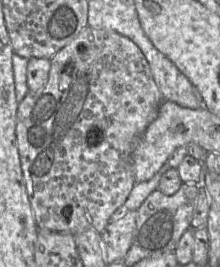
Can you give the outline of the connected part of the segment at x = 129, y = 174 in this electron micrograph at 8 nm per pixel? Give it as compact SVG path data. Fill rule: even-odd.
M86 26L76 38L59 50L51 59L49 78L45 87L39 91L28 91L21 103L18 104L16 117L16 138L20 156L23 179L26 192L31 204L34 220L38 229L48 229L53 232L70 233L93 229L101 233L109 223L110 216L122 206L136 183L132 152L136 147L138 137L158 115L159 107L164 98L157 87L149 64L139 47L126 36L112 30L94 29Z

